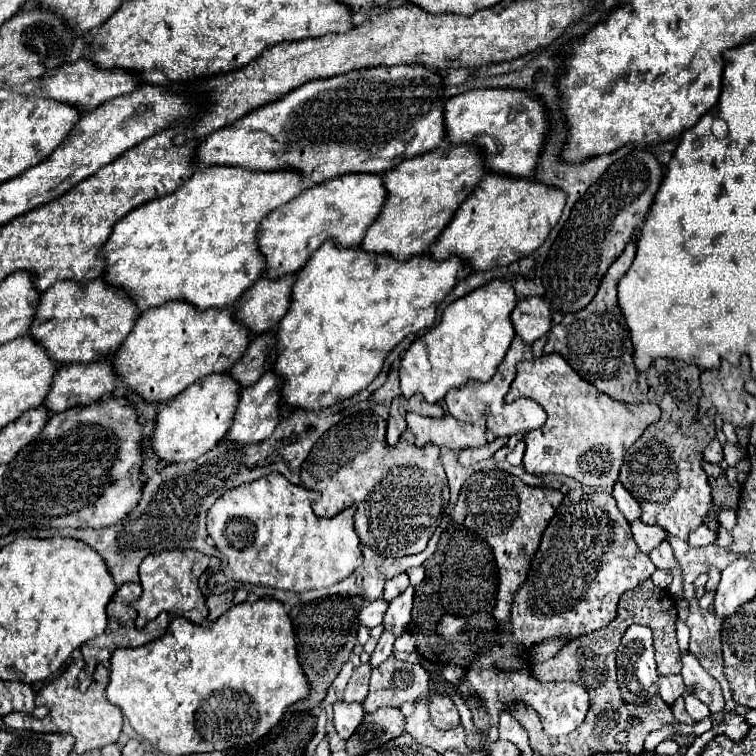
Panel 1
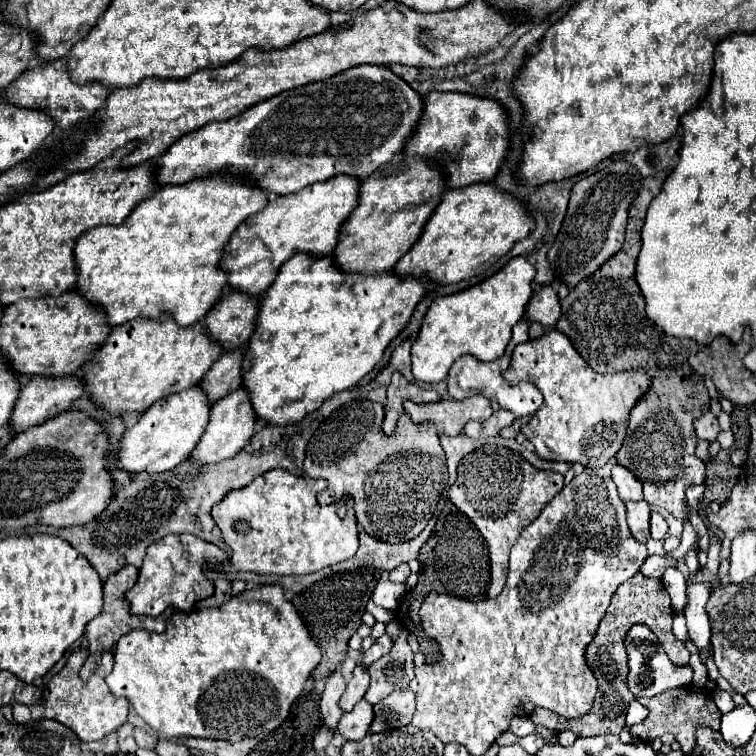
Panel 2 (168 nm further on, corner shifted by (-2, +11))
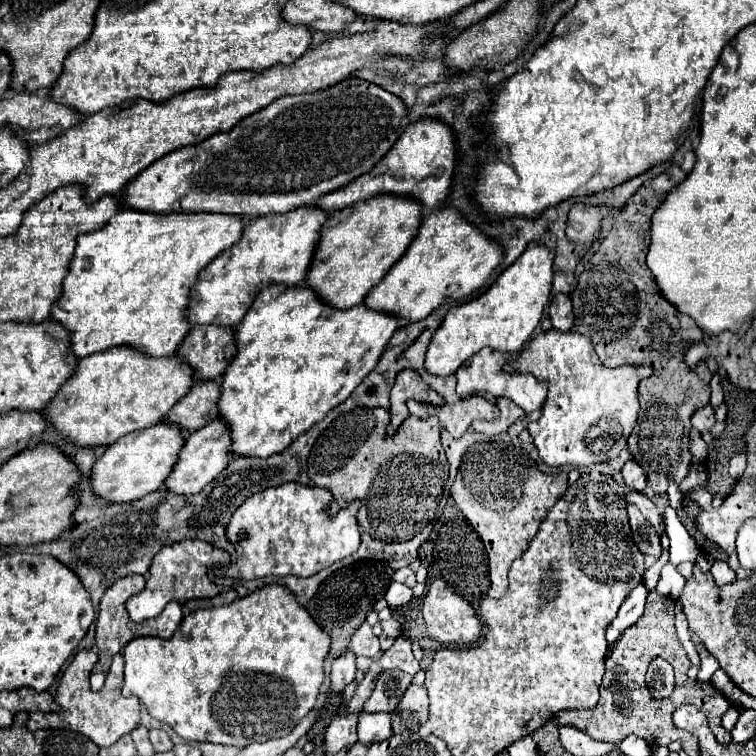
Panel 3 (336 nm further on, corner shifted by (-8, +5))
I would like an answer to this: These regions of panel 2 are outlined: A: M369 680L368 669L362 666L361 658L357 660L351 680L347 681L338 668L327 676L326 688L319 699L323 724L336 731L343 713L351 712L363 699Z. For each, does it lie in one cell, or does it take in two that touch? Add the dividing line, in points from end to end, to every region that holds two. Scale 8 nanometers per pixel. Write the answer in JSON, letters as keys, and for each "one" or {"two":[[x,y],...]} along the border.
{"A":{"two":[[347,681],[338,700],[342,713]]}}

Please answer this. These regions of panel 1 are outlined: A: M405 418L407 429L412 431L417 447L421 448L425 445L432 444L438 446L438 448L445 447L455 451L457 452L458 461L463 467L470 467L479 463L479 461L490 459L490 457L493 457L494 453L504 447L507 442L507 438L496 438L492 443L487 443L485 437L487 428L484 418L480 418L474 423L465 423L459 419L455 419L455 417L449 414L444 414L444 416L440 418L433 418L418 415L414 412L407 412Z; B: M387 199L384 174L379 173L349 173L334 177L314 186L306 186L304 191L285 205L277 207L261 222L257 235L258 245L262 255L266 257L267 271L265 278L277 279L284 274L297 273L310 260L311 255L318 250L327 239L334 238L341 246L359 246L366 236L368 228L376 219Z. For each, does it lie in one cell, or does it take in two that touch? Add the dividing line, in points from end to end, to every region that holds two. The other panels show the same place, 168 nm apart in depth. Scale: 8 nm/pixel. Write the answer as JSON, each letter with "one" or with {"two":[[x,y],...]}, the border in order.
{"A":{"two":[[487,444],[468,447],[457,452]]},"B":"one"}

